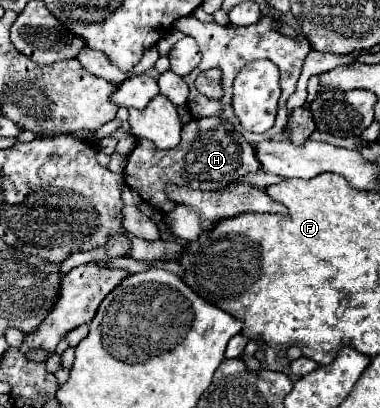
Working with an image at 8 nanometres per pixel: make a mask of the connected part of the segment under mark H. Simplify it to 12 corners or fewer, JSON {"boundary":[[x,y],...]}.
{"boundary":[[223,118],[191,120],[181,142],[139,140],[125,182],[161,212],[167,184],[223,190],[261,162]]}

